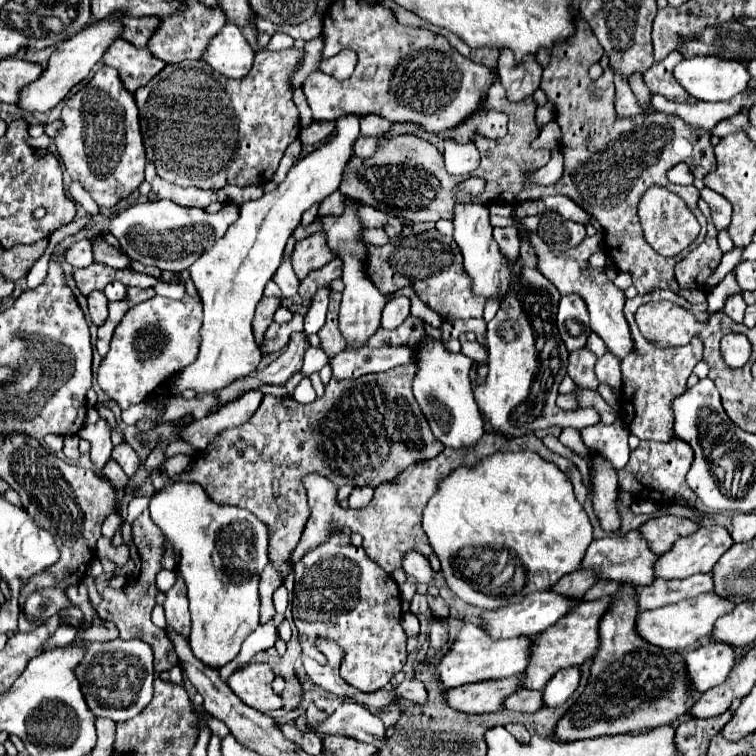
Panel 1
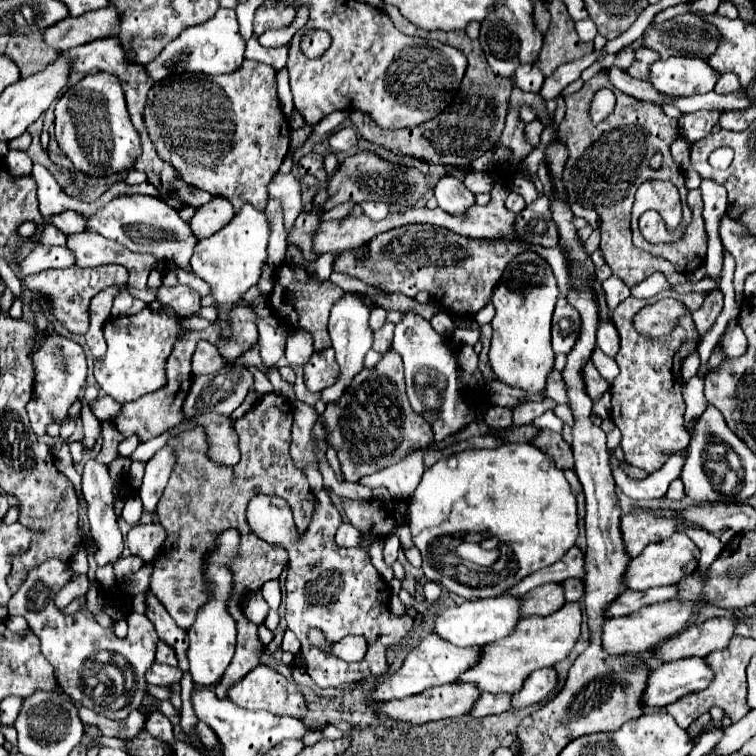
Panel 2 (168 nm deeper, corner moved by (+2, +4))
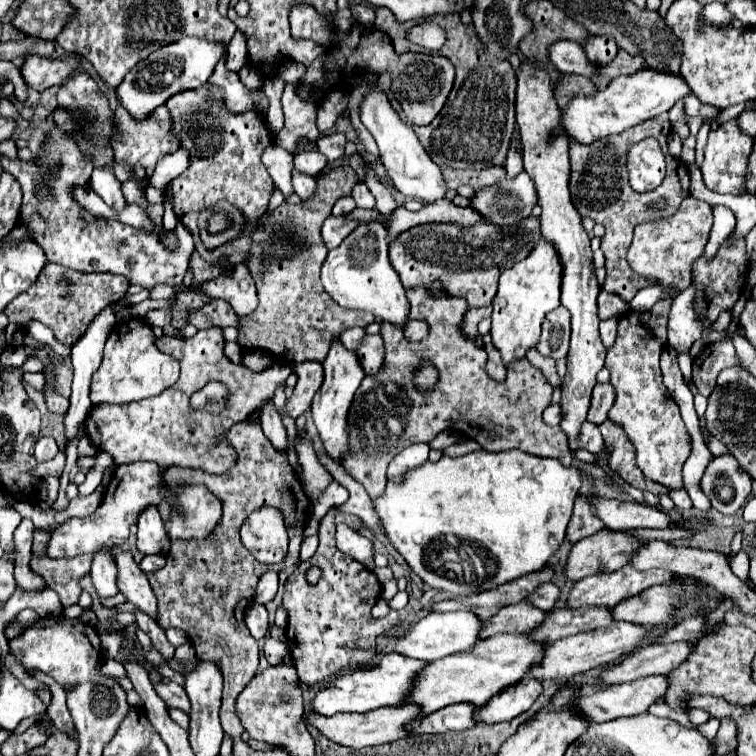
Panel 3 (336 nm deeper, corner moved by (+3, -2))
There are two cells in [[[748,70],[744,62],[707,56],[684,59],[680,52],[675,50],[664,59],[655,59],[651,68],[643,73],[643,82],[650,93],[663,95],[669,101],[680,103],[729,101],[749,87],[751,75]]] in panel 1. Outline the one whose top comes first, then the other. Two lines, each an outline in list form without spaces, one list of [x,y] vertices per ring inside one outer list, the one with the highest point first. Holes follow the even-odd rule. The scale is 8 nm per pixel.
[[[678,50],[672,51],[664,59],[655,59],[651,68],[643,73],[643,82],[650,93],[663,95],[669,101],[680,103],[696,103],[697,99],[691,97],[673,77],[674,66],[684,57]]]
[[[696,56],[683,59],[674,66],[673,77],[677,83],[697,99],[697,102],[729,101],[749,87],[751,75],[744,62],[723,60],[718,57]]]

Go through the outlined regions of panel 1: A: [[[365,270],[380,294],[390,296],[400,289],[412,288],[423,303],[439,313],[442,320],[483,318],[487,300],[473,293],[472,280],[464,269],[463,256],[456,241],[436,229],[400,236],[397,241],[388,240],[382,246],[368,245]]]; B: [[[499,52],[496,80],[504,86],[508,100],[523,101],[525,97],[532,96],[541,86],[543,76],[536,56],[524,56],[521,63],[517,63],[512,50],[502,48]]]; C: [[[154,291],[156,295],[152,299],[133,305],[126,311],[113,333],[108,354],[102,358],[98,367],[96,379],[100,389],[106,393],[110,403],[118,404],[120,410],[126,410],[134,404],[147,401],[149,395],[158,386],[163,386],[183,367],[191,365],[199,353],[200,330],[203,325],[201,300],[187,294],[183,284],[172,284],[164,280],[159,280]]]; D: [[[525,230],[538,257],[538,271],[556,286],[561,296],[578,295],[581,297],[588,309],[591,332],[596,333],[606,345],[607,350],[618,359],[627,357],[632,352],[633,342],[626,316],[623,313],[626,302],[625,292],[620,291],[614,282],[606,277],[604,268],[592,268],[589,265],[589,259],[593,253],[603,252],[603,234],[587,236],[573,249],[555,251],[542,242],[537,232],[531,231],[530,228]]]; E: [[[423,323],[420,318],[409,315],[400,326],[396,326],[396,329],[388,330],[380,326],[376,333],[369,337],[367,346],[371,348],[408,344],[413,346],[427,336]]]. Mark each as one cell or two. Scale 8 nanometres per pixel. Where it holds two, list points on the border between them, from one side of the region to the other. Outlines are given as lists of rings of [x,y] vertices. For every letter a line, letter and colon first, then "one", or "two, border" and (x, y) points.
A: one
B: one
C: two, border (156, 294), (174, 299), (179, 299), (186, 294)
D: one
E: one

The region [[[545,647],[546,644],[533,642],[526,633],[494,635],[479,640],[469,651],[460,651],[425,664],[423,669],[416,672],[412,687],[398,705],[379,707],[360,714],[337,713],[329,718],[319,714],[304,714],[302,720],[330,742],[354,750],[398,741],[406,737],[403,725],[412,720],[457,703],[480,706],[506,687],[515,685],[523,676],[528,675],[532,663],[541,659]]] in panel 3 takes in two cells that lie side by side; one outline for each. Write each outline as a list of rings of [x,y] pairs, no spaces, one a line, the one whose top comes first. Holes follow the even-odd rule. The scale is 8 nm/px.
[[[501,633],[488,637],[488,639],[479,640],[474,647],[469,648],[469,651],[460,651],[460,653],[448,655],[444,659],[425,664],[423,669],[416,672],[412,687],[409,688],[400,704],[417,705],[420,717],[457,703],[471,703],[480,706],[506,687],[521,681],[523,676],[528,675],[532,663],[541,659],[545,647],[546,644],[533,642],[526,633]]]
[[[398,704],[394,706],[379,707],[365,713],[337,713],[326,718],[319,714],[304,714],[302,720],[311,729],[317,730],[318,734],[325,736],[330,742],[337,743],[354,750],[364,747],[379,746],[406,737],[403,725],[412,720],[420,719],[419,707],[417,705]]]

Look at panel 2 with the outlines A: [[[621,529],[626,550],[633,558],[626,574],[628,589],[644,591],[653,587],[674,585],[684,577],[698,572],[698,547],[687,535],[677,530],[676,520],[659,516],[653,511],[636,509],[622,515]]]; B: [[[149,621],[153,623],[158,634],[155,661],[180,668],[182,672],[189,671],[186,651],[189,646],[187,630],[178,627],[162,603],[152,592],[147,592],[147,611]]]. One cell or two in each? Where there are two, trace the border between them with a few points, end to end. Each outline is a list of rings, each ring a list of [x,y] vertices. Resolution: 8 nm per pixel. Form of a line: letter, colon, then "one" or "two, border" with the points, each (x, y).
A: two, border (677, 530), (666, 538), (648, 544), (637, 555), (632, 557)
B: two, border (159, 640), (163, 640), (174, 651), (177, 665)

